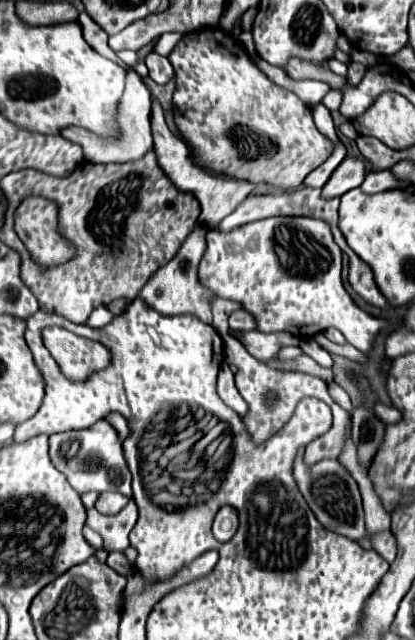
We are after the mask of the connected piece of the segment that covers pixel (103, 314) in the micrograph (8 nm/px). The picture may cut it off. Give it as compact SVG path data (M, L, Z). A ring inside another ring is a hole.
M98 307L98 309L94 309L94 313L90 315L90 319L86 321L86 325L90 325L90 327L106 327L106 323L110 321L110 319L114 319L116 315L110 311L110 309L106 309L106 307Z

